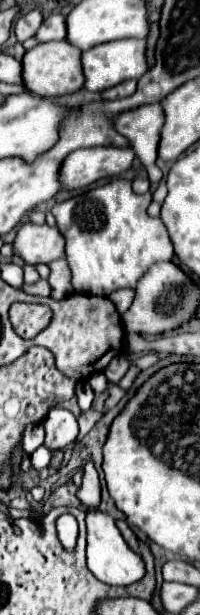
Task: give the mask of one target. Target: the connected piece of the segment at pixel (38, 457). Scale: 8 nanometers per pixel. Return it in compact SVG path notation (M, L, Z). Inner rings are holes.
M44 444L30 454L30 462L32 462L32 466L36 470L42 470L44 466L48 466L50 464L50 458L52 458L52 454L50 454L50 450Z

